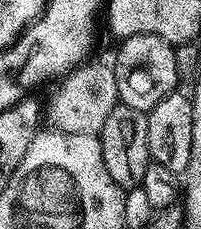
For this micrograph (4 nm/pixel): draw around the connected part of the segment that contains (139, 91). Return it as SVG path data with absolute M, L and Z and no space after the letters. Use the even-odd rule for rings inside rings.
M133 33L121 42L118 54L112 58L116 75L116 91L121 104L136 107L136 111L147 114L156 103L179 88L176 73L175 46L169 45L154 33Z

